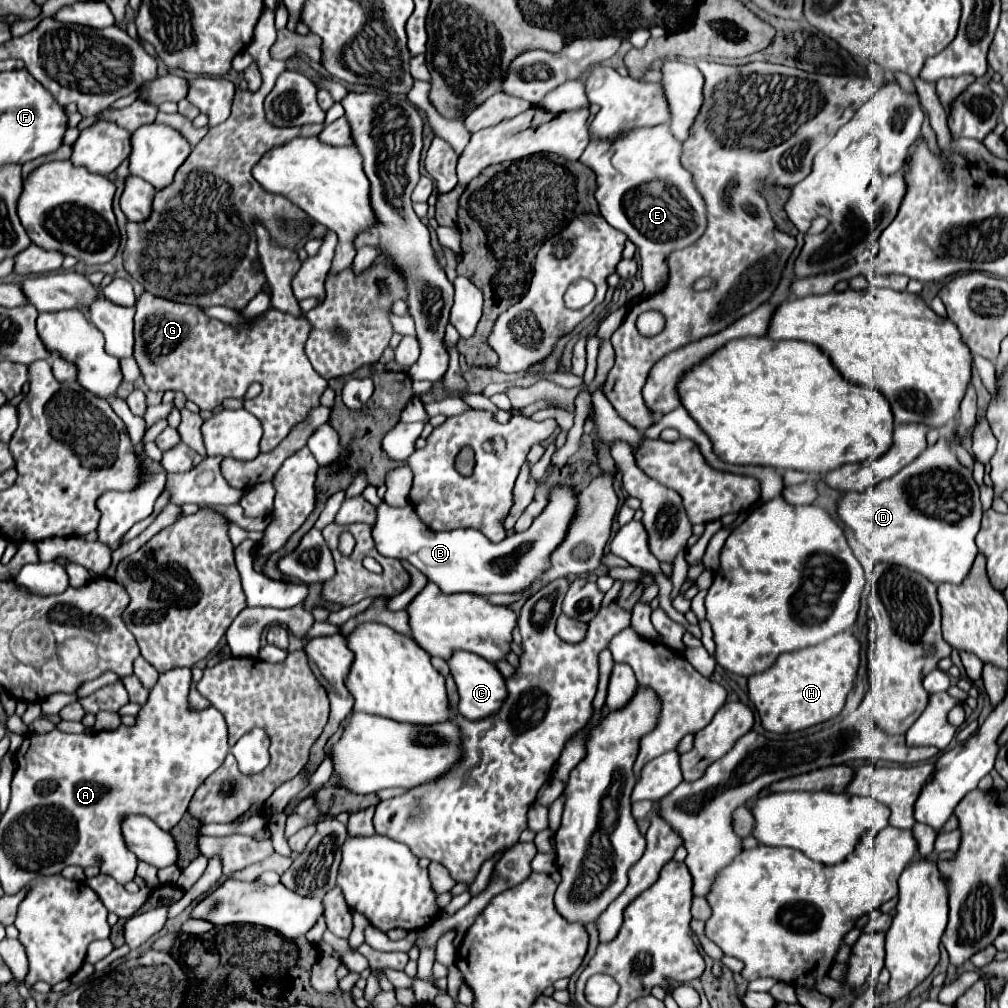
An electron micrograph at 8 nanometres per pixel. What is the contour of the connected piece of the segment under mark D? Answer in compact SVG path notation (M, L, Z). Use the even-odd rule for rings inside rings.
M940 437L936 445L928 447L922 455L918 455L918 459L898 471L898 475L894 475L892 479L886 479L864 493L842 495L838 503L838 515L854 531L854 537L864 543L878 561L900 563L902 567L924 575L936 585L960 585L968 577L968 571L972 569L972 563L978 555L978 547L974 541L976 533L980 531L982 519L978 485L972 479L972 471L960 465L954 451L950 451L944 437Z

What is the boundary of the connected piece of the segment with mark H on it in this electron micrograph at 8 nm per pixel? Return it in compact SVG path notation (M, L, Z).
M844 631L824 641L822 645L780 655L768 671L748 679L748 697L756 705L762 727L766 731L802 731L824 723L842 711L846 695L854 687L858 665L860 641L852 635L852 631Z

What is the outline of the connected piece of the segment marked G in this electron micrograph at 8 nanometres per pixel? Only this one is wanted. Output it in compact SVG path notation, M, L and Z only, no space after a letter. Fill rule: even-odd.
M144 291L136 299L134 317L134 359L142 371L146 385L152 391L182 391L188 401L194 401L200 409L218 409L224 399L244 399L252 383L260 383L262 391L254 399L244 399L244 409L252 413L264 429L260 451L272 451L298 423L308 419L312 409L320 407L320 397L328 389L328 381L314 371L312 363L304 353L304 345L312 333L310 321L282 313L278 309L268 309L250 329L236 331L226 323L208 317L200 307L176 303L170 299L156 297Z

